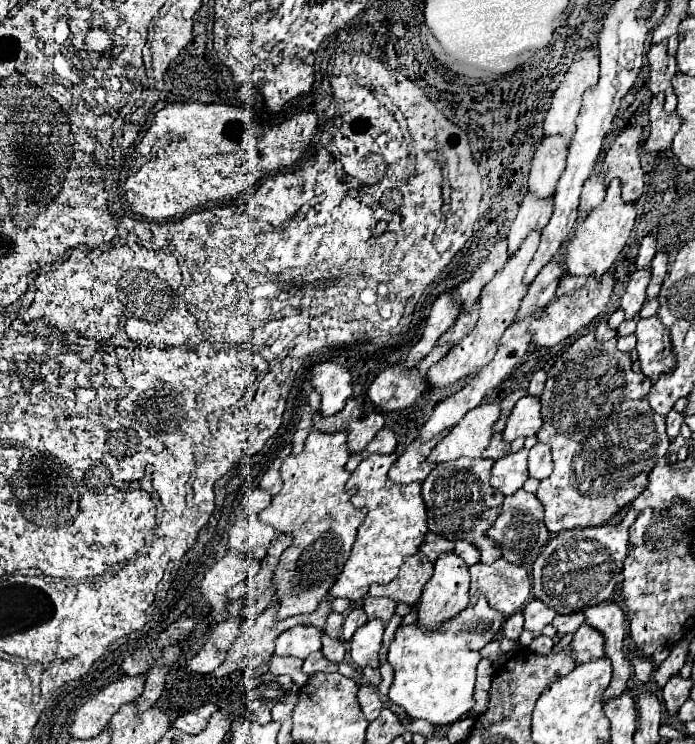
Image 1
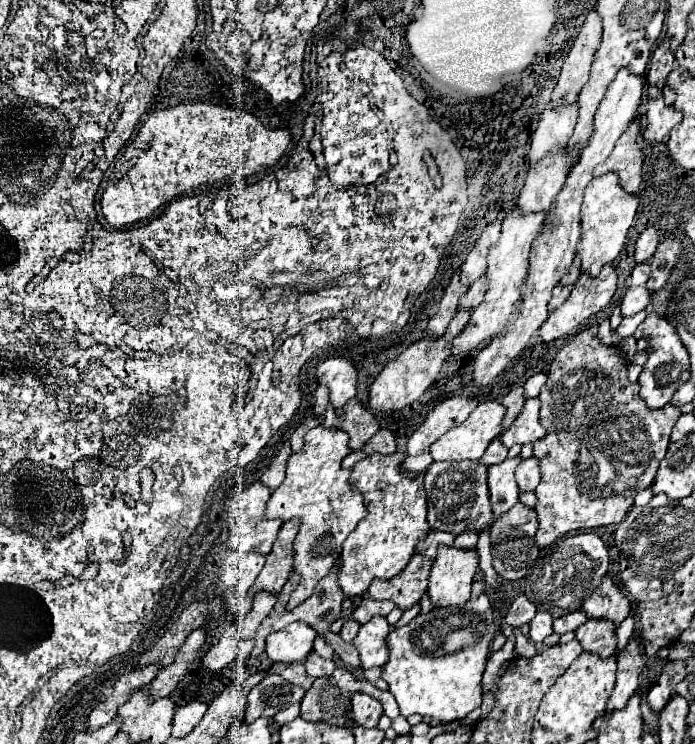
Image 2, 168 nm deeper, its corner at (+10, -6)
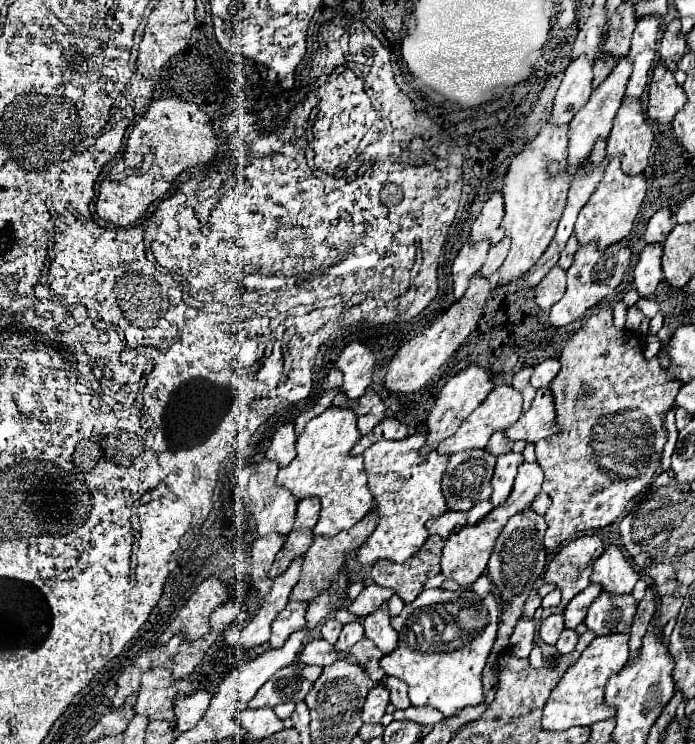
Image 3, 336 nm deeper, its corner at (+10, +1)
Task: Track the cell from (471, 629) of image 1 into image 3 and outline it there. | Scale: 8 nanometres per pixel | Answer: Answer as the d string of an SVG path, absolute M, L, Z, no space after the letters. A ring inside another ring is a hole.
M442 588L422 590L420 596L406 604L404 610L392 618L392 628L398 632L398 646L394 652L386 654L380 660L380 666L388 676L400 678L410 688L412 706L434 706L444 716L454 716L458 710L466 706L478 706L484 702L482 690L482 670L486 666L486 658L496 640L496 628L500 622L500 604L490 594L480 598L472 590L448 592Z

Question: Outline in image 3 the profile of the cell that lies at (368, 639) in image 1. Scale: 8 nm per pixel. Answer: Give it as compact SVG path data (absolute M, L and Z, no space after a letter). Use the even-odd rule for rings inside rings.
M380 608L374 614L366 616L364 628L366 628L366 638L370 638L384 654L388 654L396 648L398 636L396 636L396 630L390 626L388 608Z

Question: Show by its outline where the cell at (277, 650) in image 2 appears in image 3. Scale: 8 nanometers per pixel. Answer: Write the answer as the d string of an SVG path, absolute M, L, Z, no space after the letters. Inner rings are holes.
M290 602L290 604L278 614L278 618L276 618L274 624L272 624L270 646L272 646L272 648L280 648L280 646L288 640L288 636L290 636L292 632L296 632L298 628L304 628L304 626L306 626L304 614L306 614L306 602Z

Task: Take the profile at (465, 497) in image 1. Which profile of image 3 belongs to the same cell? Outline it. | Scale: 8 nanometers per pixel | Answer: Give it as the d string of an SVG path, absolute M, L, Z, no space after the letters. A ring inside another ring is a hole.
M466 450L452 454L442 480L448 508L468 512L474 504L490 498L494 464L496 456L486 450Z

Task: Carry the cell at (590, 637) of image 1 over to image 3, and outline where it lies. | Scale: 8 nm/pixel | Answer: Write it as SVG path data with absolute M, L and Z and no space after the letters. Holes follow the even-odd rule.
M602 592L588 608L588 616L584 622L596 636L628 632L636 614L636 606L638 602L632 594L612 596L608 592Z

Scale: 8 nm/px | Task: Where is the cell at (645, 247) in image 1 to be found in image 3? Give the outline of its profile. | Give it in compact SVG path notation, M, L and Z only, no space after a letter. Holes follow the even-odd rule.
M660 208L648 222L648 228L646 228L646 242L648 244L656 244L656 242L664 242L668 232L674 228L674 220L672 220L672 212L666 210L666 208Z

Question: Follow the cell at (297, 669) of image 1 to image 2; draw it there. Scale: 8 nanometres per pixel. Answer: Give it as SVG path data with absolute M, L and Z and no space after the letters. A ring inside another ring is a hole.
M292 663L292 665L288 665L280 675L282 675L284 679L288 679L288 681L296 683L298 687L304 687L306 691L308 691L308 689L312 687L312 683L314 683L314 679L306 675L306 671L304 671L304 665L302 665L302 663Z

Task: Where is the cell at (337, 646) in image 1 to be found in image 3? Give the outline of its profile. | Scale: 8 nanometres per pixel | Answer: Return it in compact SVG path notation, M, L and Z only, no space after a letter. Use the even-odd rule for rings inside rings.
M330 618L330 620L326 620L326 624L322 626L322 638L324 640L328 640L330 644L336 644L336 640L338 640L338 636L340 636L340 632L342 632L342 624L338 622L338 620L334 620L334 618Z

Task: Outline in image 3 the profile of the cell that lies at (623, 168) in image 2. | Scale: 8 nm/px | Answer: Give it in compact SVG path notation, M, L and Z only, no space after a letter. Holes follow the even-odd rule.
M624 98L614 118L614 128L608 138L606 154L620 156L624 172L638 174L644 172L648 164L652 142L652 126L646 122L640 98Z

